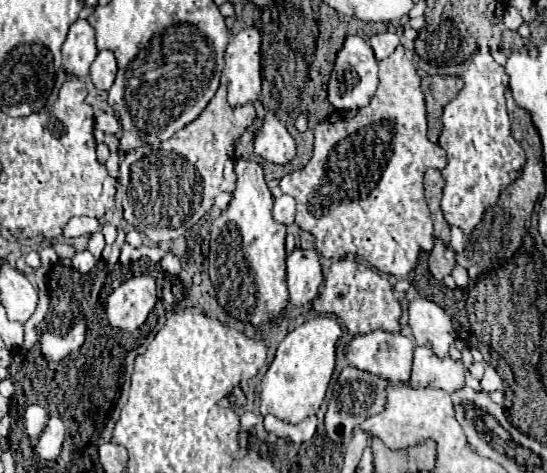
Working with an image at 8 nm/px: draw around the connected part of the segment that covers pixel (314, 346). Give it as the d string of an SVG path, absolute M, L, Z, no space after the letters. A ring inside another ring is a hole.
M313 317L293 329L277 347L275 359L261 381L259 413L271 413L285 423L301 423L319 411L327 385L335 369L335 343L341 337L341 327L331 317Z

